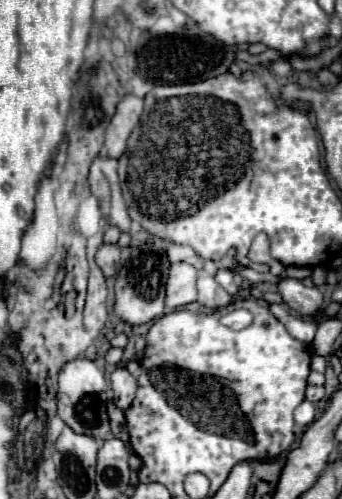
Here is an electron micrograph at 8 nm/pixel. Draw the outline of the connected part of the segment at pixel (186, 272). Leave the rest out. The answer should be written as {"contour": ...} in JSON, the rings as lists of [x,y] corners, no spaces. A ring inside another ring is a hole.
{"contour":[[[171,264],[167,276],[167,308],[181,308],[197,300],[197,270],[191,264]]]}

